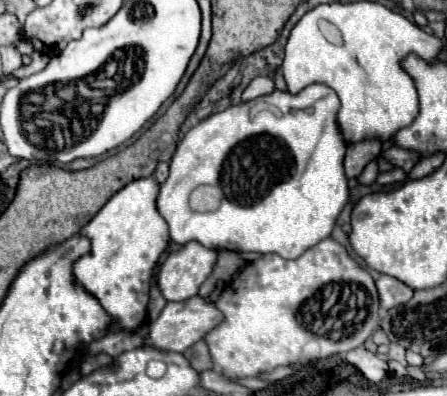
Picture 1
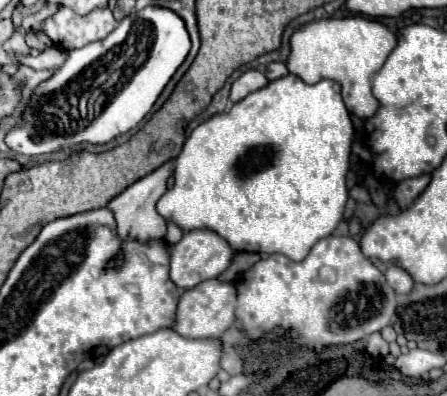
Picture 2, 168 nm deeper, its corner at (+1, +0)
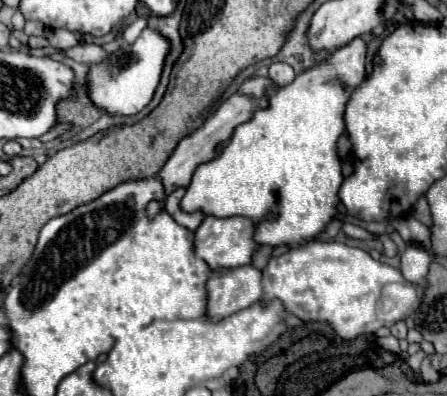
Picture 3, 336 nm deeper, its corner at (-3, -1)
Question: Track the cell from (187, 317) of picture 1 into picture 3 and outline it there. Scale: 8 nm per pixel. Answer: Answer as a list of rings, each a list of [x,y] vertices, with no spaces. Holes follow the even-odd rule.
[[[244,265],[236,269],[220,269],[210,275],[206,283],[208,305],[206,305],[206,319],[218,323],[244,307],[250,307],[262,297],[260,285],[260,271]]]

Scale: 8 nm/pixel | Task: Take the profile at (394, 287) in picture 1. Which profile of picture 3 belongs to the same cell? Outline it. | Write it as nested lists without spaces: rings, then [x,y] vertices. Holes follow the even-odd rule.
[[[408,245],[408,249],[402,253],[400,261],[400,273],[408,283],[422,283],[430,265],[430,255],[426,249]]]

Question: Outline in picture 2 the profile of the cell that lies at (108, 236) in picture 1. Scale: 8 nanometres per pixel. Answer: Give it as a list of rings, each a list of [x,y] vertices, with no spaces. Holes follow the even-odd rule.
[[[170,160],[170,162],[162,164],[158,170],[150,172],[148,176],[140,178],[132,186],[128,186],[120,196],[116,196],[108,204],[108,208],[116,216],[116,224],[118,224],[120,238],[134,238],[134,240],[140,240],[140,242],[150,242],[150,240],[156,240],[156,238],[164,238],[166,236],[166,220],[158,214],[156,202],[166,192],[166,180],[172,174],[174,174],[174,162]]]

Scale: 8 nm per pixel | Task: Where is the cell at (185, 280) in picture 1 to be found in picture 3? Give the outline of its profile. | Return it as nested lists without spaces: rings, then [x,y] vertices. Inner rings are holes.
[[[204,217],[200,227],[194,231],[194,255],[196,259],[202,259],[208,263],[210,271],[220,271],[220,269],[230,269],[230,267],[242,267],[250,263],[252,251],[256,243],[252,241],[252,221],[246,217],[228,217],[228,219],[218,219],[218,217]]]

